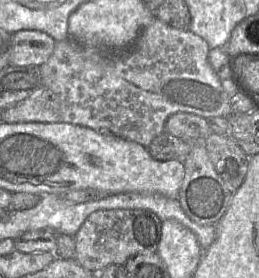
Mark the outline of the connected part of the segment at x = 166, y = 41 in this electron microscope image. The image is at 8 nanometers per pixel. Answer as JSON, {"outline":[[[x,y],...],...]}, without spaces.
{"outline":[[[154,18],[137,39],[128,46],[122,48],[97,48],[84,46],[71,38],[56,41],[54,51],[46,62],[40,65],[40,70],[45,88],[53,91],[61,101],[61,119],[62,122],[85,126],[96,131],[112,134],[126,140],[137,142],[138,144],[148,147],[152,140],[164,132],[164,126],[169,116],[177,112],[192,113],[203,118],[225,116],[233,112],[229,95],[224,90],[221,80],[218,78],[208,62],[208,52],[210,47],[207,42],[200,36],[194,34],[189,29],[181,30],[167,25],[158,18]]]}

